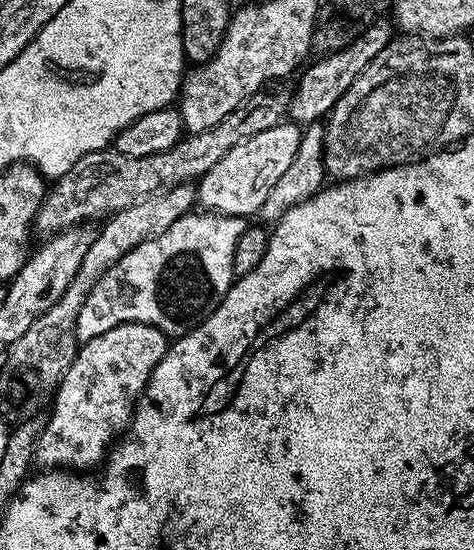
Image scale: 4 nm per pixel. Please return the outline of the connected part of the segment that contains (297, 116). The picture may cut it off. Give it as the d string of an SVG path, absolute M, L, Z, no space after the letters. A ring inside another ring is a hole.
M373 23L358 39L357 36L350 38L345 47L322 54L317 60L314 58L308 64L310 67L305 72L300 72L301 80L297 83L297 89L292 92L288 118L298 125L324 120L339 101L339 97L343 97L343 93L351 89L355 77L359 77L359 73L363 73L363 69L367 69L367 65L371 65L371 61L375 61L375 57L379 57L379 53L383 53L383 49L390 42L388 25Z

